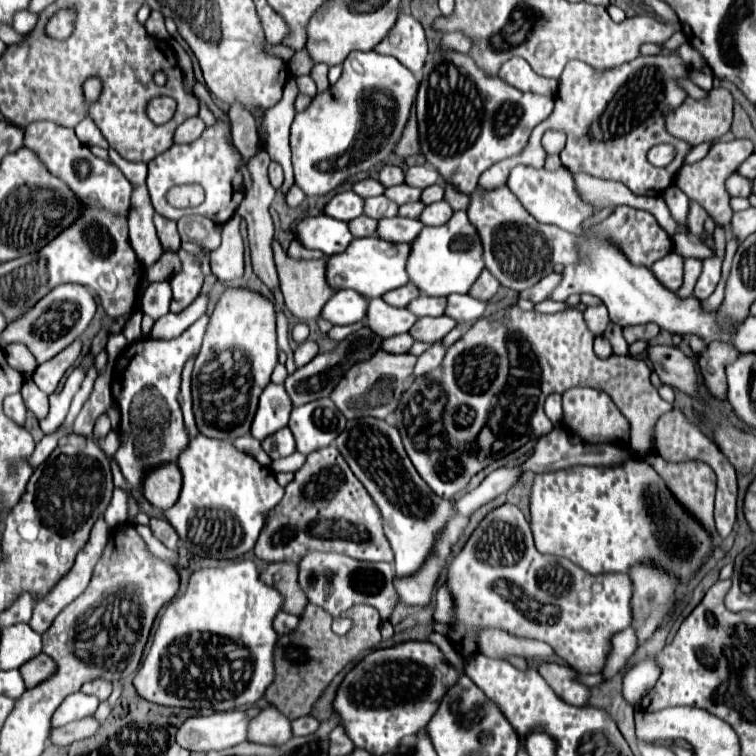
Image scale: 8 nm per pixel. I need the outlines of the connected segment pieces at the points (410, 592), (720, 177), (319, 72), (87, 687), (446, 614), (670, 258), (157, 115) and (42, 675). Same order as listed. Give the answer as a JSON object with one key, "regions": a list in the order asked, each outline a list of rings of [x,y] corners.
{"regions":[[[[437,545],[431,549],[431,555],[425,559],[423,567],[415,573],[415,575],[409,575],[407,579],[399,579],[395,577],[395,591],[399,591],[399,603],[405,603],[405,605],[427,605],[431,601],[431,595],[433,595],[433,585],[445,565],[445,557],[449,555],[449,545]]],[[[733,139],[733,141],[717,141],[711,145],[709,153],[693,163],[693,165],[683,165],[675,177],[675,185],[695,203],[699,203],[707,213],[715,219],[717,225],[723,225],[725,229],[729,227],[731,221],[731,207],[729,207],[729,193],[725,191],[725,179],[735,173],[739,163],[743,163],[749,155],[753,153],[753,143],[749,139]]],[[[319,63],[319,65],[313,65],[313,69],[311,69],[311,73],[309,73],[309,77],[317,83],[317,91],[319,93],[323,93],[325,91],[325,87],[329,87],[329,81],[327,81],[327,65],[323,65],[323,63]]],[[[95,679],[95,681],[89,681],[89,683],[85,683],[81,687],[83,693],[95,695],[99,701],[105,701],[111,695],[111,689],[113,689],[113,685],[109,681],[105,681],[105,679]]],[[[442,584],[435,595],[435,613],[433,613],[435,621],[449,625],[451,623],[451,607],[453,607],[451,595],[447,591],[447,586]]],[[[671,251],[669,255],[665,255],[663,259],[659,259],[651,265],[651,273],[669,291],[677,291],[681,287],[681,279],[683,279],[683,257],[677,255],[675,251]]],[[[149,99],[149,105],[147,105],[147,115],[153,123],[167,123],[175,113],[175,103],[173,101],[157,101],[155,99]]],[[[39,653],[35,655],[35,659],[31,659],[31,663],[23,663],[23,667],[19,667],[19,673],[23,675],[23,681],[27,683],[27,687],[35,687],[39,685],[43,679],[47,679],[51,673],[55,671],[55,663],[49,655]]]]}

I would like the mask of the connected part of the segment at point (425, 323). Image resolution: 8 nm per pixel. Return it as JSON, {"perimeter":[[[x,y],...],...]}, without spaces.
{"perimeter":[[[441,315],[441,317],[421,317],[415,323],[415,327],[411,327],[411,337],[415,341],[435,343],[435,341],[443,339],[455,325],[457,325],[457,321],[453,321],[447,315]]]}

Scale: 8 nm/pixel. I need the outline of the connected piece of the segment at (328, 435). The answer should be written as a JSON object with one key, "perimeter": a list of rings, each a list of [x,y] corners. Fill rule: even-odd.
{"perimeter":[[[317,399],[295,407],[287,427],[297,441],[297,451],[309,455],[311,451],[327,447],[337,439],[345,427],[345,417],[331,399]]]}

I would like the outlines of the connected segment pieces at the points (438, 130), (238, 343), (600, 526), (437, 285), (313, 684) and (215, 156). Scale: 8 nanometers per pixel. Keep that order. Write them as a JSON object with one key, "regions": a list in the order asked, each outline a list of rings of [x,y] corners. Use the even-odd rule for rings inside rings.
{"regions":[[[[435,51],[423,65],[415,109],[425,161],[437,169],[445,183],[471,195],[487,165],[525,149],[533,127],[553,111],[553,97],[523,93],[499,77],[487,77],[469,55]]],[[[227,287],[209,317],[207,335],[193,367],[193,413],[201,435],[235,439],[251,429],[257,401],[277,365],[273,301],[247,287]]],[[[639,459],[625,461],[617,467],[581,465],[537,475],[531,489],[531,529],[535,547],[541,553],[567,557],[593,575],[627,573],[635,563],[653,561],[677,579],[683,579],[691,575],[713,549],[709,533],[677,503],[653,467]]],[[[465,211],[453,213],[449,223],[441,227],[423,227],[419,239],[411,243],[411,255],[407,259],[409,281],[419,287],[421,293],[431,297],[447,297],[451,293],[467,293],[479,277],[483,263],[483,247],[477,229],[467,219]]],[[[307,605],[303,611],[303,617],[299,617],[299,627],[277,639],[277,645],[273,651],[275,679],[267,687],[265,699],[271,705],[275,705],[283,715],[287,715],[287,719],[293,721],[303,715],[309,715],[313,703],[319,699],[323,689],[347,663],[361,659],[379,647],[381,617],[379,617],[379,611],[375,611],[375,607],[355,605],[343,611],[341,617],[349,617],[353,621],[353,627],[349,633],[339,637],[331,629],[333,617],[317,605]]],[[[217,119],[211,127],[205,127],[203,135],[193,141],[193,143],[187,143],[187,145],[173,145],[169,147],[165,153],[157,155],[153,161],[149,161],[149,175],[147,175],[147,189],[149,189],[149,197],[151,197],[151,203],[155,207],[155,211],[167,219],[181,219],[183,215],[203,215],[203,217],[209,217],[213,219],[217,225],[223,225],[227,223],[233,213],[237,211],[239,203],[243,201],[243,195],[245,195],[245,187],[243,187],[243,173],[241,173],[241,153],[235,151],[233,143],[229,141],[231,137],[231,123],[229,121],[221,121]],[[185,183],[199,183],[203,189],[205,189],[205,201],[193,209],[175,209],[171,207],[167,201],[165,201],[165,193],[173,187],[173,185],[185,185]]]]}

